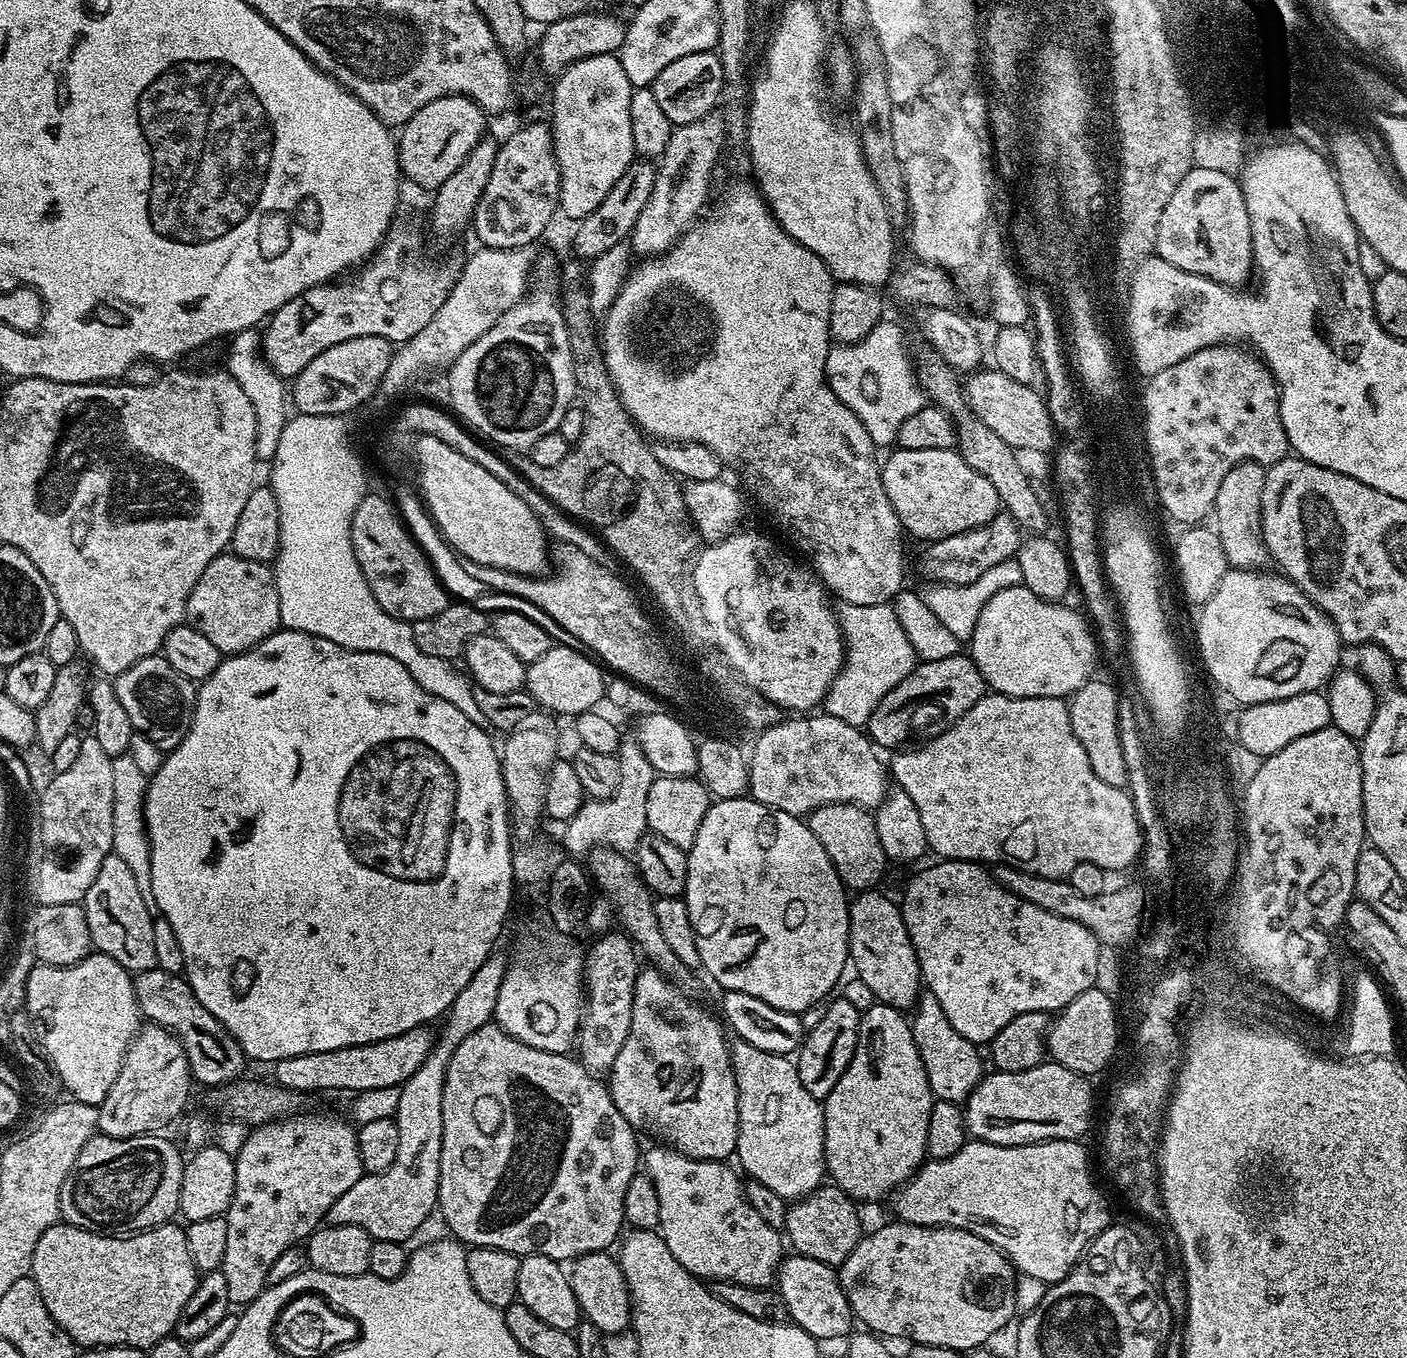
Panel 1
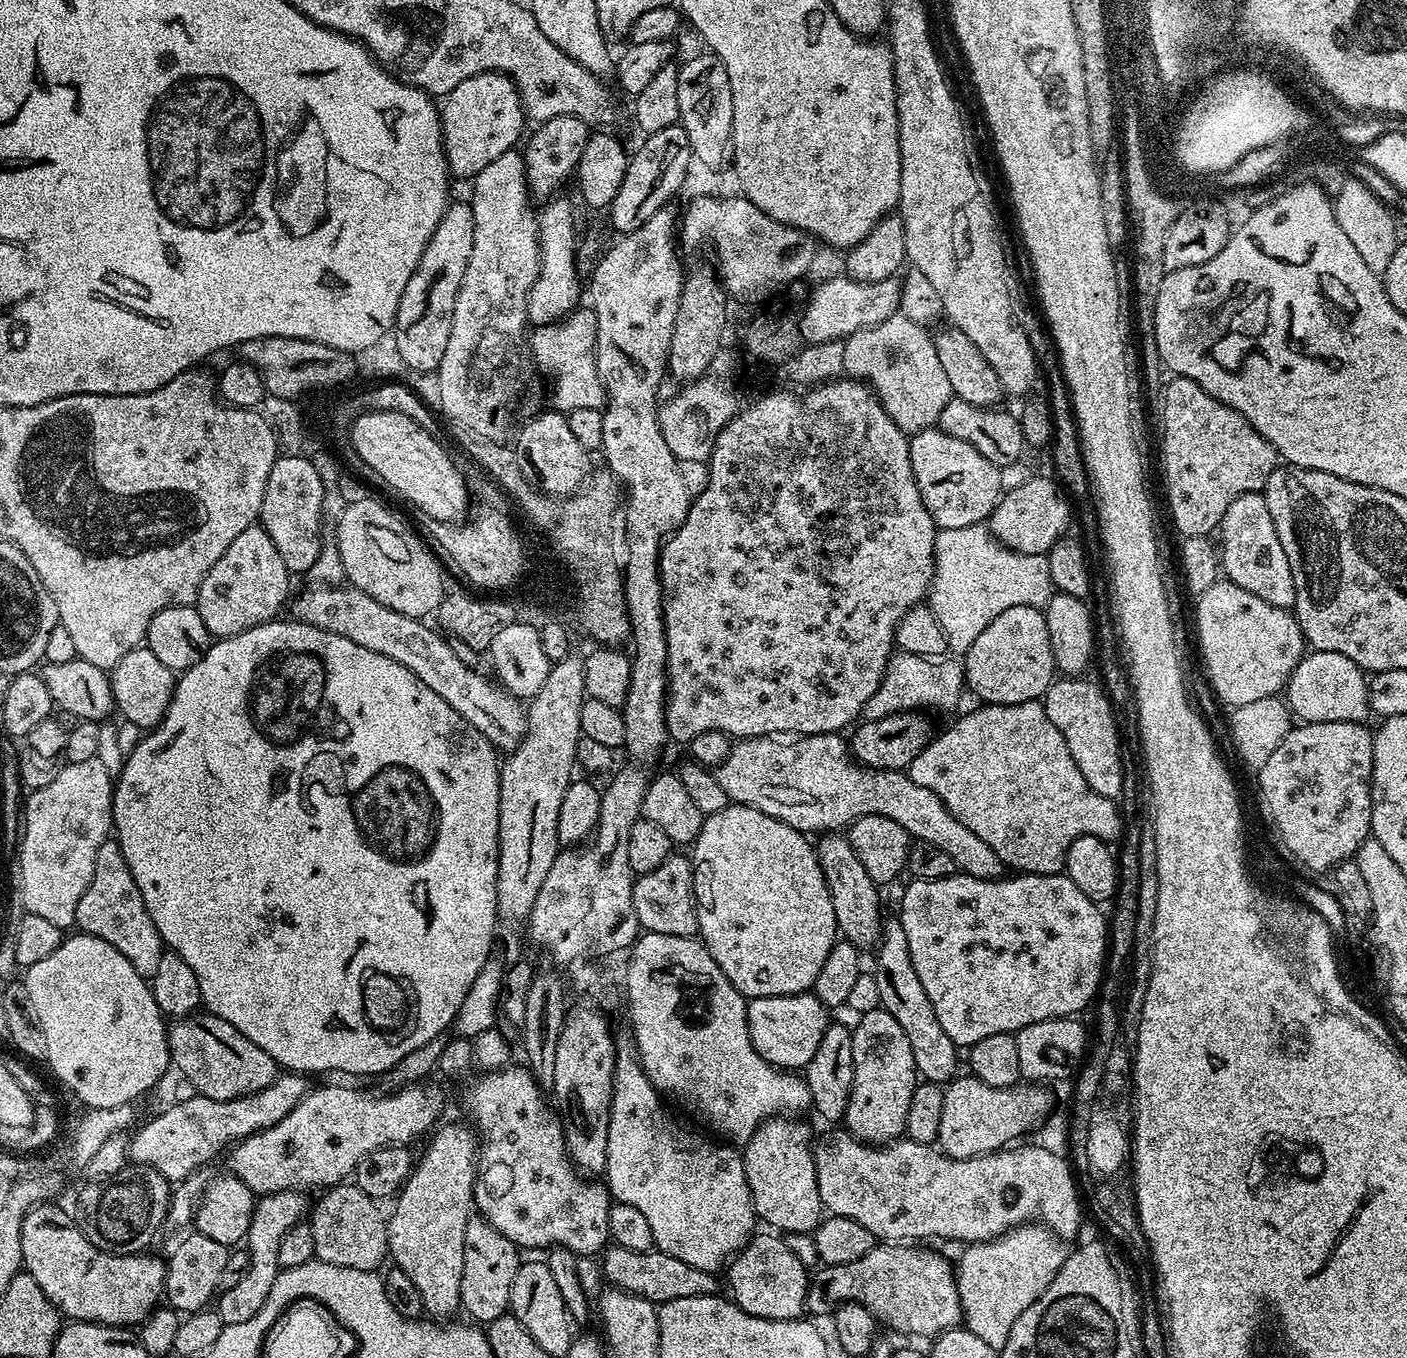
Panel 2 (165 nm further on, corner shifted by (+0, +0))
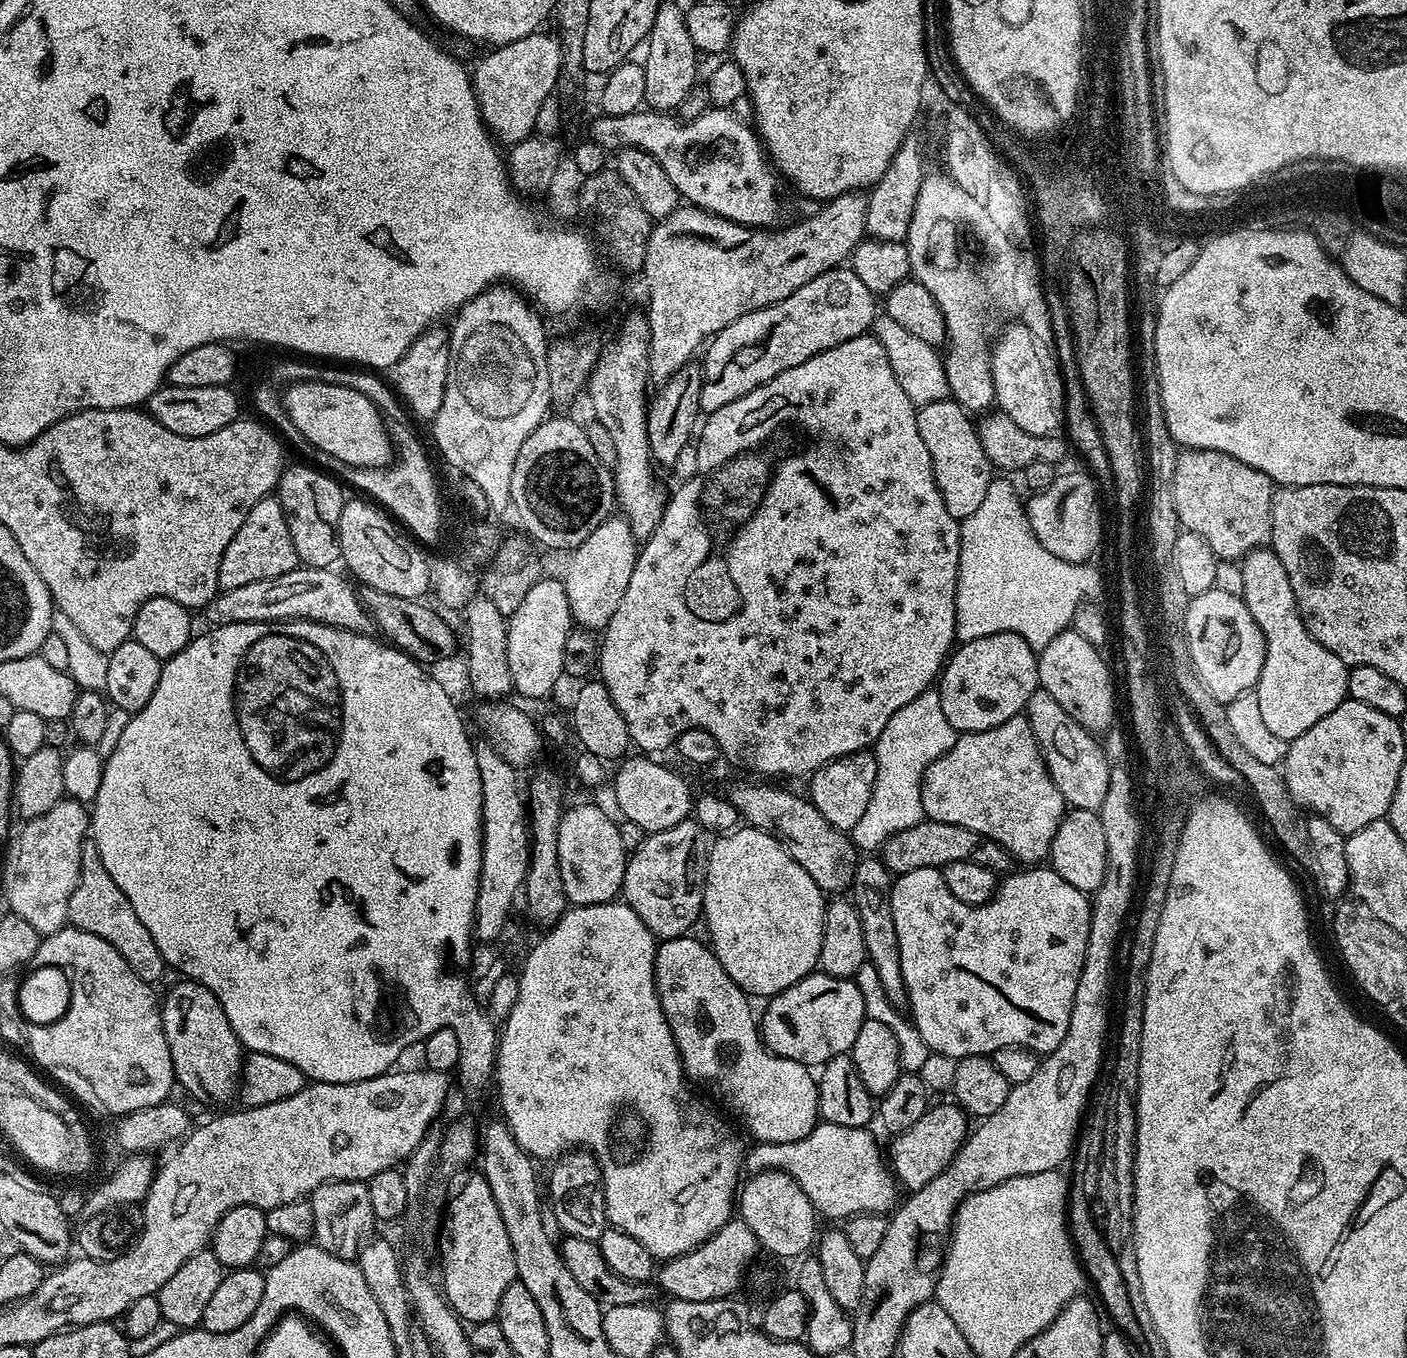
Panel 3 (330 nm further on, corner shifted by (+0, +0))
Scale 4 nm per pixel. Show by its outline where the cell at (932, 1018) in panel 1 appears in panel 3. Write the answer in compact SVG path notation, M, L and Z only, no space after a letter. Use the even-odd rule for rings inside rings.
M868 854L857 859L854 878L850 889L852 905L858 910L858 918L862 918L862 938L866 941L867 963L874 966L882 986L886 990L886 998L895 1008L903 1009L908 1002L902 978L902 958L898 954L898 933L894 930L894 914L892 913L892 882L894 876L889 872L883 859Z

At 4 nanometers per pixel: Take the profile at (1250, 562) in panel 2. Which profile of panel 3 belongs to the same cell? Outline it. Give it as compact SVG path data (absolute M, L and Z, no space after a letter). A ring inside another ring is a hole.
M1271 547L1254 549L1244 557L1239 568L1239 595L1264 635L1262 674L1254 689L1258 698L1259 723L1266 725L1270 734L1291 741L1298 738L1298 734L1306 734L1308 724L1304 722L1319 722L1345 700L1349 665L1330 654L1330 650L1326 650L1326 646L1318 643L1306 630L1300 611L1296 609L1290 574L1286 574L1286 566L1282 566ZM1292 720L1304 721L1292 728Z

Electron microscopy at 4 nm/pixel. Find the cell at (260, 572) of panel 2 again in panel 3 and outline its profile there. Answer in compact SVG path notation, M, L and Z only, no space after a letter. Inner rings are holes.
M269 494L260 499L258 506L254 506L250 514L246 514L242 530L238 530L234 538L230 538L230 546L226 546L226 554L222 554L222 562L218 566L218 582L224 590L246 586L250 582L284 576L299 564L300 559L294 550L294 538L290 538L290 530L286 526L286 514L279 499Z

